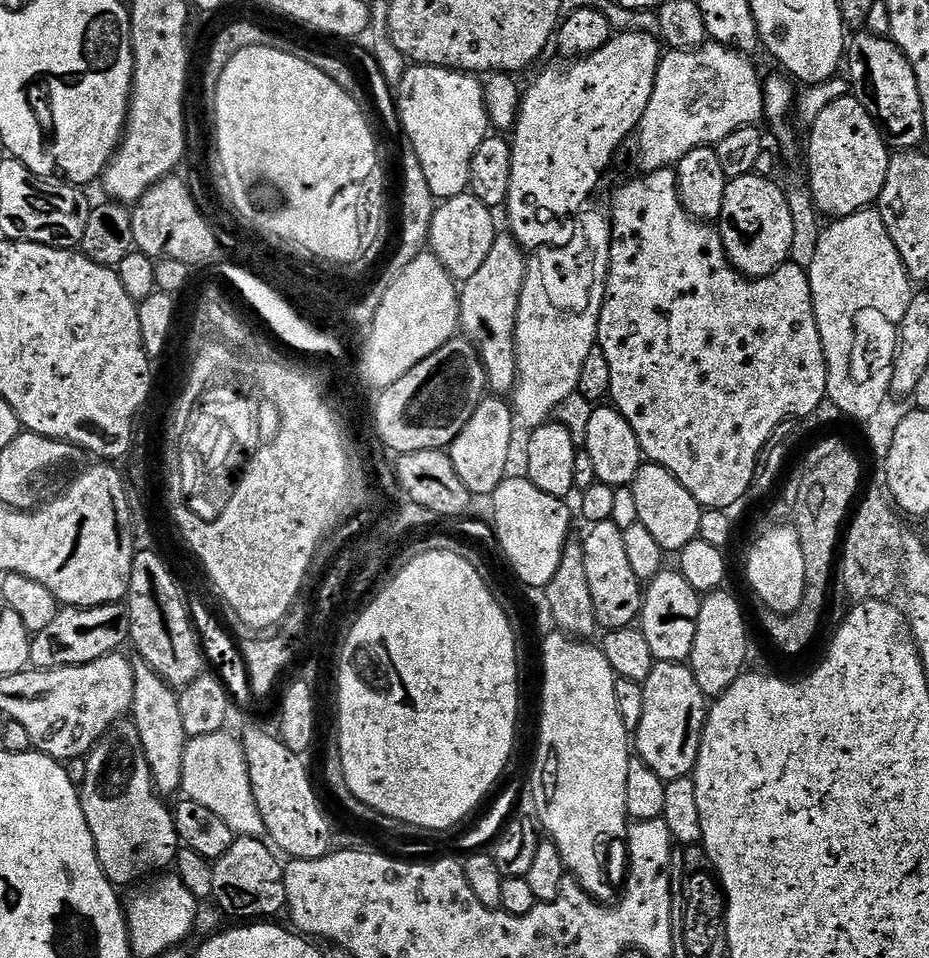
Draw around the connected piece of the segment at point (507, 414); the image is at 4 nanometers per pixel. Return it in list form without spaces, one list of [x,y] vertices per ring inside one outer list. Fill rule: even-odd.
[[[495,394],[489,395],[474,410],[474,418],[462,426],[462,434],[454,438],[447,449],[448,456],[454,462],[454,470],[458,470],[458,478],[462,478],[462,486],[471,492],[473,497],[490,498],[494,490],[509,475],[508,459],[512,456],[512,428],[514,429],[514,413],[507,399]]]

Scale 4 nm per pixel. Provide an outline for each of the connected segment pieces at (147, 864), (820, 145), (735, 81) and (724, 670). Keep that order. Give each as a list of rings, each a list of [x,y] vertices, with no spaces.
[[[131,718],[110,726],[88,753],[86,778],[78,787],[78,795],[80,810],[86,814],[88,835],[94,838],[98,862],[113,884],[132,886],[175,865],[176,851],[182,847],[176,822],[156,791],[142,750],[142,738],[138,738],[138,726]]]
[[[855,95],[838,98],[826,106],[818,120],[810,127],[808,136],[808,180],[807,187],[812,191],[813,202],[821,217],[839,218],[860,212],[863,208],[873,207],[882,194],[882,186],[886,186],[886,170],[890,149],[884,142],[880,127],[870,118],[866,106],[856,99]]]
[[[705,42],[702,47],[689,52],[665,51],[654,78],[654,94],[650,94],[650,106],[642,114],[640,126],[634,133],[636,140],[636,164],[641,173],[657,172],[674,166],[690,150],[710,148],[722,142],[726,134],[734,134],[739,128],[751,128],[764,120],[764,85],[762,76],[756,73],[749,57],[727,44]]]
[[[728,590],[709,592],[701,599],[690,667],[694,682],[698,682],[705,697],[721,696],[742,675],[745,671],[746,644],[749,639],[750,633],[748,624],[744,621],[744,612]]]

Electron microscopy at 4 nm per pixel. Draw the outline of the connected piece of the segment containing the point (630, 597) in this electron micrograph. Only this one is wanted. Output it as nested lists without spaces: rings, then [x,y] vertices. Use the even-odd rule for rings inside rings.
[[[612,520],[598,522],[582,536],[586,558],[586,579],[590,582],[590,598],[594,600],[594,614],[601,629],[627,628],[637,623],[642,607],[642,582],[635,576],[626,554],[624,530]]]

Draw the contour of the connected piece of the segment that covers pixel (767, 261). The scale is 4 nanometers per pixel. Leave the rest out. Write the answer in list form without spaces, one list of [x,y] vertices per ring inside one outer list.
[[[753,174],[729,180],[726,186],[718,231],[732,267],[749,278],[768,276],[790,260],[793,215],[790,214],[787,191],[783,187],[780,189],[776,182]]]

